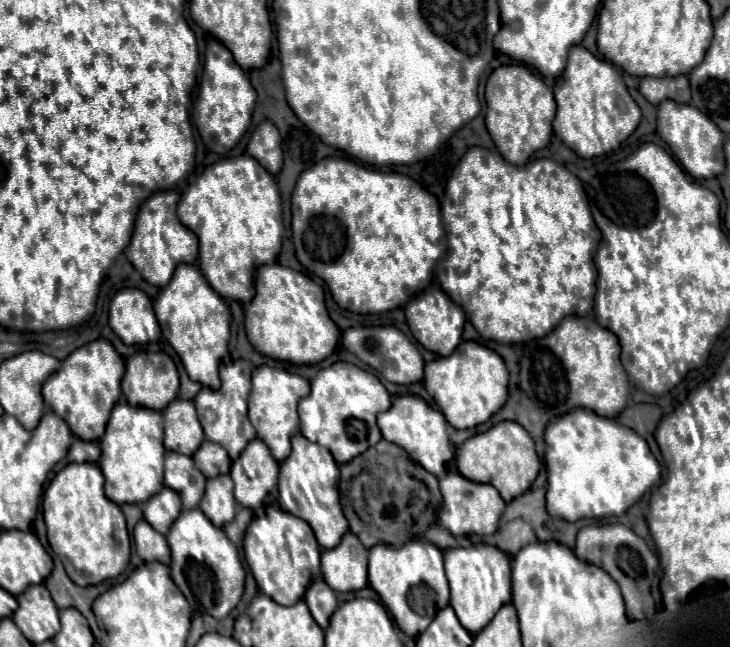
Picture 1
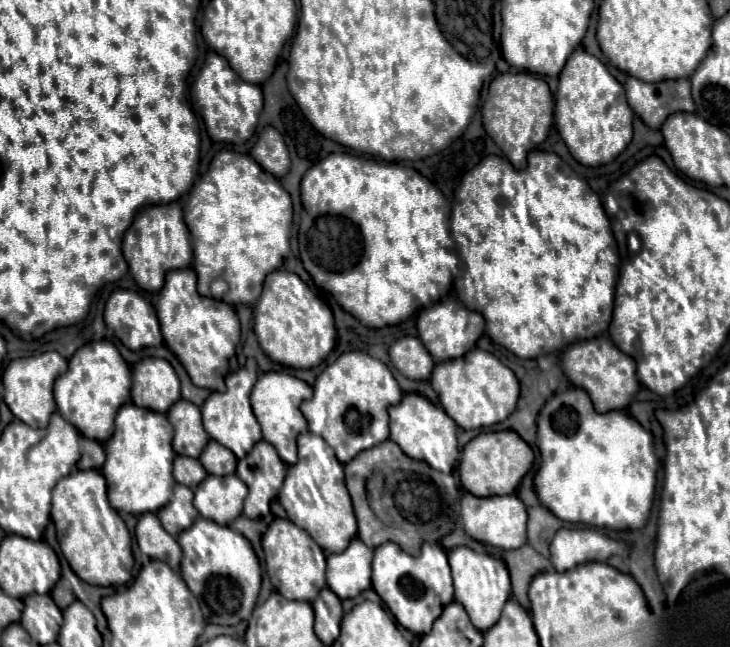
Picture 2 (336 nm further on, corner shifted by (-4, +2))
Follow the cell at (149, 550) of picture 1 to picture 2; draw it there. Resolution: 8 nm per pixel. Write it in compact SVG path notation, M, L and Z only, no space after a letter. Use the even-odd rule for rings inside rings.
M154 513L140 515L136 525L136 541L142 553L146 553L152 559L170 563L170 567L178 571L182 559L180 545L172 535L164 531L164 527L160 527L160 521Z

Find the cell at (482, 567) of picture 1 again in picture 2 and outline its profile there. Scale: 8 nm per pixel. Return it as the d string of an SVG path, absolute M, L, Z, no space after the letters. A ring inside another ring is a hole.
M454 547L448 551L448 563L454 579L454 599L464 605L472 625L478 631L486 631L500 617L500 611L512 591L510 575L504 567L504 561L486 553L476 553L470 547Z

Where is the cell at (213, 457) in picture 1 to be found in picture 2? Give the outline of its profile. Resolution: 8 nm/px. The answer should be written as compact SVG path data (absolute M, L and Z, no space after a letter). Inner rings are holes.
M214 439L208 441L206 449L200 455L200 463L210 475L230 475L236 471L236 455L228 451L228 447L216 443Z

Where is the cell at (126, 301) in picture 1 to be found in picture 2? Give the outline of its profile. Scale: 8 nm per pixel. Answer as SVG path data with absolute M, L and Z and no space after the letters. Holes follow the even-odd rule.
M119 289L110 295L104 309L108 329L132 351L160 347L162 333L154 307L136 291Z

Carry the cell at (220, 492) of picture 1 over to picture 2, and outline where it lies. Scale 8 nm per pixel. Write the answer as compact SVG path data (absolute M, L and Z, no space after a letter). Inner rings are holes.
M208 475L194 493L194 507L208 521L228 525L242 513L248 489L236 475Z

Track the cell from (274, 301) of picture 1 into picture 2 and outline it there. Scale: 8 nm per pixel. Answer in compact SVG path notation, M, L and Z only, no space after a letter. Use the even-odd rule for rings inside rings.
M272 271L264 281L264 291L254 307L254 333L262 351L272 361L292 369L312 369L320 365L336 343L336 325L330 305L298 275L288 271Z

